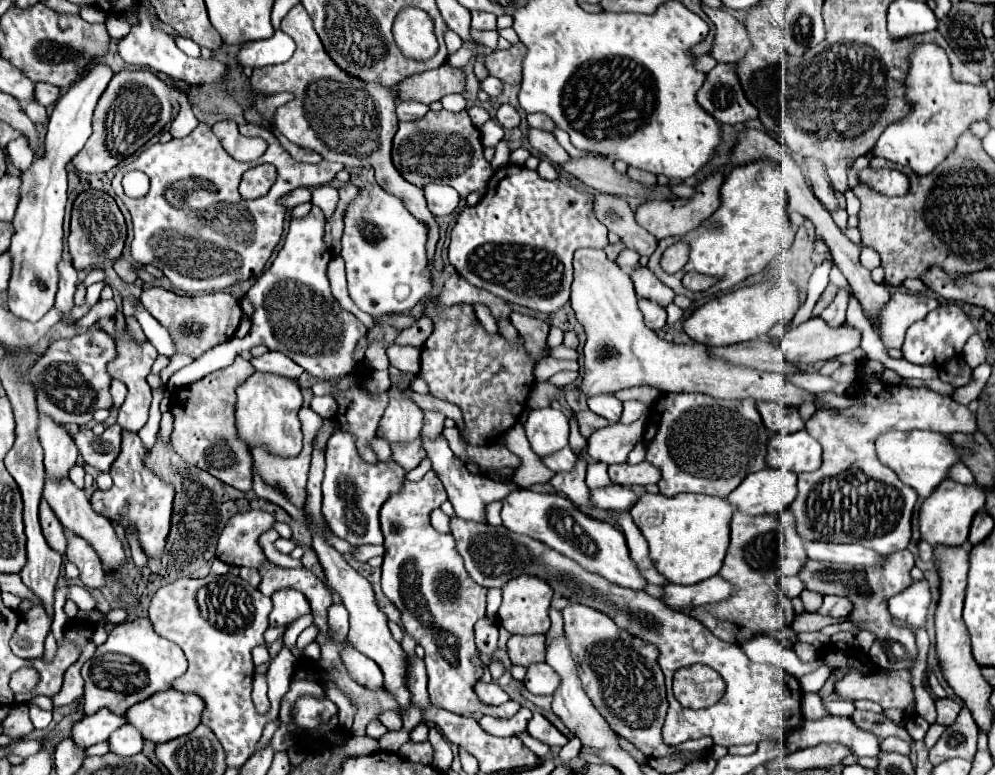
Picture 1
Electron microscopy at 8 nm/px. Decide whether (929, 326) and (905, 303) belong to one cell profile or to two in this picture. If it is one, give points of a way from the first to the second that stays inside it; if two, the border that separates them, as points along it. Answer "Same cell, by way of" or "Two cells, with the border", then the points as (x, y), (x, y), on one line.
Two cells, with the border (901, 349), (906, 331), (915, 322), (925, 318), (929, 312), (936, 310), (940, 306), (941, 301)

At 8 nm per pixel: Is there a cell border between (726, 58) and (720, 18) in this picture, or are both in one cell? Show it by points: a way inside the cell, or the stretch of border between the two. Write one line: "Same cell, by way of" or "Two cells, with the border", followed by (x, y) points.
Same cell, by way of (725, 38)

